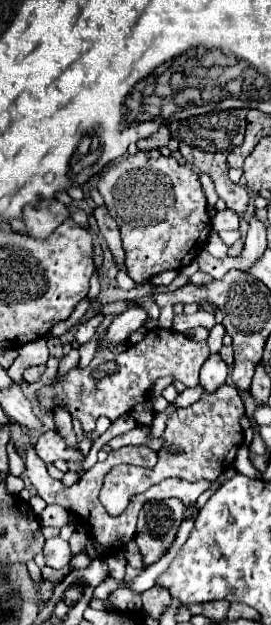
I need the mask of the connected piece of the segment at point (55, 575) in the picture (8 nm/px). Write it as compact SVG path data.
M68 563L63 569L55 570L48 566L44 566L41 569L42 577L54 582L59 581L62 577L67 575L70 571L70 563Z

